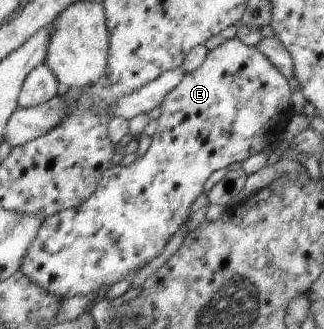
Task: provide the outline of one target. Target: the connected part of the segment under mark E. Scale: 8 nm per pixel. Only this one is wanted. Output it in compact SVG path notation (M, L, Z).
M237 36L233 39L228 39L225 43L212 49L206 57L205 63L202 64L197 71L187 74L184 80L168 94L166 100L161 106L161 115L157 119L159 122L158 132L153 136L152 142L145 152L145 155L134 161L131 165L120 166L112 164L111 167L103 174L99 188L92 196L81 204L79 207L71 208L54 216L48 217L40 227L40 234L36 236L36 242L32 242L31 249L28 250L28 256L22 262L22 270L28 278L32 278L32 282L36 282L38 286L44 286L44 290L60 296L60 298L72 298L74 296L91 296L91 299L97 292L100 292L104 286L114 286L118 284L122 278L126 278L128 274L134 275L134 270L140 270L154 258L158 258L162 254L162 250L168 246L168 242L172 240L172 236L180 230L180 226L184 226L190 215L192 214L192 204L196 202L196 198L204 192L204 184L208 182L208 178L222 168L229 168L234 165L234 162L243 163L248 157L258 154L264 146L271 146L275 142L279 142L284 126L287 125L288 119L295 113L288 100L290 90L288 84L284 80L284 75L280 74L279 70L264 58L263 54L254 46L248 46L244 41L241 41Z

